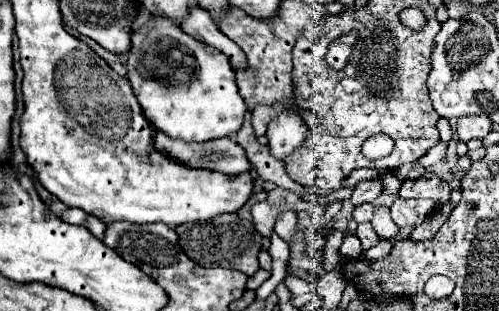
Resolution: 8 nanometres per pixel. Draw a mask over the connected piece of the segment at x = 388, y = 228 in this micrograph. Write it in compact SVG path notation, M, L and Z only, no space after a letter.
M377 207L377 213L375 213L375 217L373 217L371 223L373 223L373 229L377 231L377 235L383 237L385 241L395 239L397 231L399 231L399 227L393 223L387 207Z

